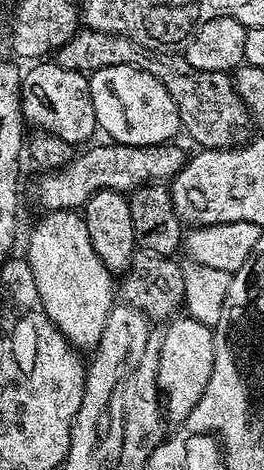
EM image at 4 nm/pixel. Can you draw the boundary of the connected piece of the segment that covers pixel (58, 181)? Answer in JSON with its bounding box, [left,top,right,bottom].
[33,142,187,212]

